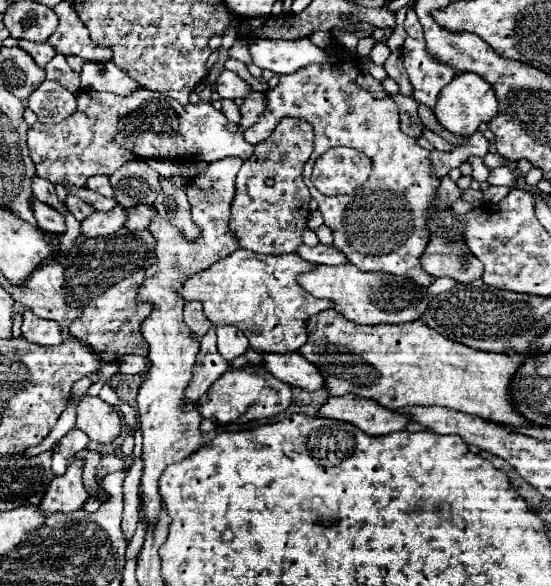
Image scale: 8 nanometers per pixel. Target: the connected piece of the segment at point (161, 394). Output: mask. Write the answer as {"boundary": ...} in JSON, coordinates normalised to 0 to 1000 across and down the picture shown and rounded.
{"boundary":[[[403,270],[381,276],[359,300],[348,304],[348,314],[338,317],[341,345],[348,355],[348,379],[359,386],[363,399],[352,410],[334,406],[330,392],[312,386],[290,365],[279,365],[276,379],[269,382],[269,396],[283,410],[283,447],[265,461],[265,474],[250,495],[250,515],[272,515],[276,532],[258,549],[258,573],[272,590],[269,614],[272,631],[269,642],[250,669],[250,706],[254,706],[254,734],[261,741],[261,809],[258,809],[258,840],[261,840],[261,877],[269,884],[269,898],[283,894],[290,874],[290,843],[287,843],[287,819],[294,805],[348,771],[356,771],[367,758],[363,720],[367,710],[356,689],[330,693],[334,662],[348,645],[348,628],[356,618],[356,604],[363,597],[363,584],[348,573],[345,560],[330,546],[334,512],[323,509],[319,495],[330,481],[388,451],[399,440],[410,440],[417,430],[432,427],[432,406],[417,399],[417,352],[425,341],[425,307],[439,283],[436,270]]]}

